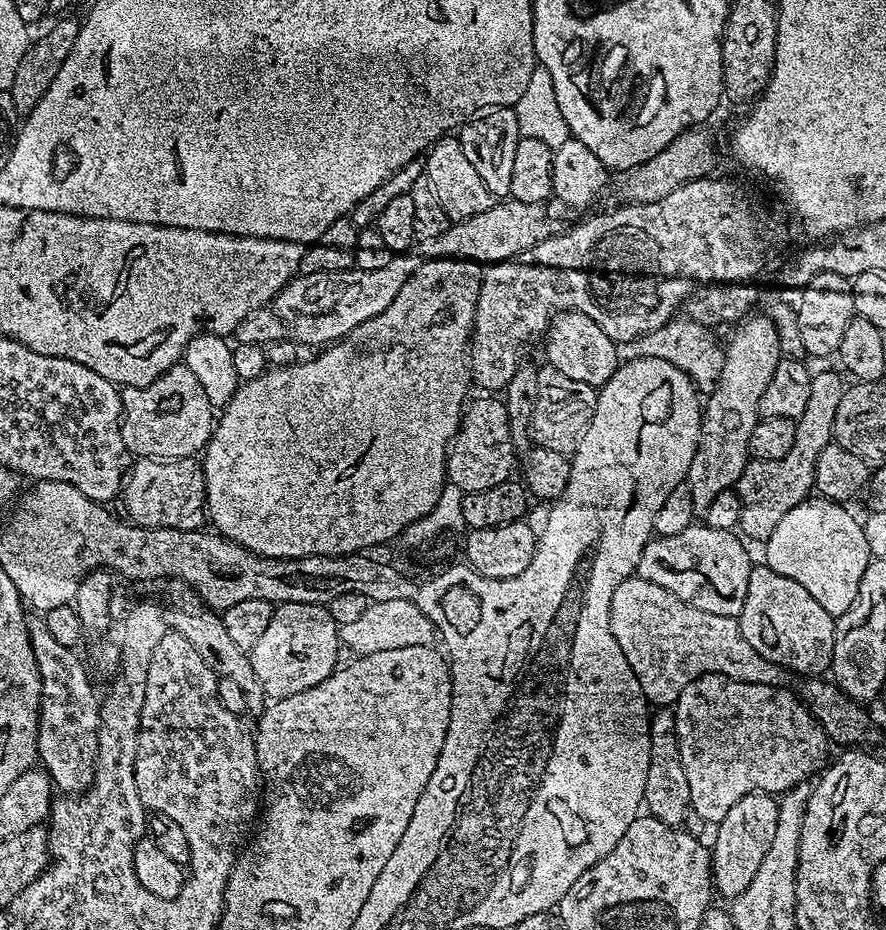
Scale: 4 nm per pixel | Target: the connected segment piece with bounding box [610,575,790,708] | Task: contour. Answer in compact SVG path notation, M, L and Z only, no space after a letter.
M637 575L628 577L620 583L618 590L614 590L610 622L614 638L617 639L626 662L629 662L630 668L634 670L643 694L651 705L660 708L675 705L682 690L690 682L708 673L722 674L724 677L734 678L735 681L751 682L754 685L770 685L775 688L789 685L789 673L762 657L754 646L746 641L737 617L697 610L662 586L657 586L654 582Z

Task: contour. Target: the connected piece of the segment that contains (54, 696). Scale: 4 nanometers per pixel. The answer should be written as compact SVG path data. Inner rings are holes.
M34 612L27 615L27 634L31 640L31 649L34 651L35 664L38 666L41 682L39 730L36 739L37 759L41 762L43 769L49 773L59 793L79 795L92 785L93 776L96 773L100 698L94 692L86 668L77 655L78 652L73 648L59 645L47 629L46 622L41 615Z

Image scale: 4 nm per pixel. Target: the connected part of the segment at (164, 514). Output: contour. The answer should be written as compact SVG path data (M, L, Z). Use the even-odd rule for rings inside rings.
M140 458L127 473L122 497L128 511L127 519L141 528L173 528L183 532L203 529L206 524L206 482L201 461L149 460Z

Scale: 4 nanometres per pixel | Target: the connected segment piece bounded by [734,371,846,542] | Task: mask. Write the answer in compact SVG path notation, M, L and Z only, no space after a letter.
M837 372L815 373L810 402L806 402L806 410L802 410L800 419L796 421L796 437L794 446L790 446L790 454L777 460L749 459L734 485L734 491L739 494L742 505L739 531L749 541L768 540L770 534L774 534L778 522L782 522L782 518L786 518L786 514L790 514L794 506L809 499L814 488L814 466L818 462L818 454L822 454L822 450L833 443L834 416L838 414L838 402L842 402L846 387L845 381L840 381L841 373Z

